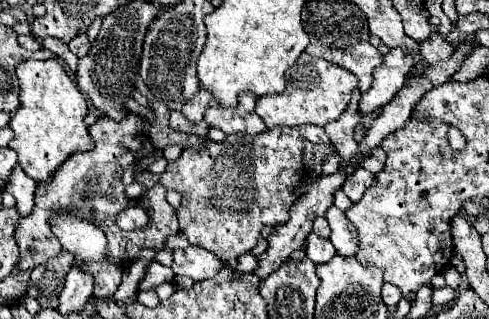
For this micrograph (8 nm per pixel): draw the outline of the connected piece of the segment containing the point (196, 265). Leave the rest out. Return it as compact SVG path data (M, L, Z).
M187 247L187 249L177 249L173 253L173 263L171 269L177 275L191 277L193 281L203 281L203 279L213 279L223 267L235 268L237 259L232 261L221 261L217 255L211 255L211 251L203 247Z

